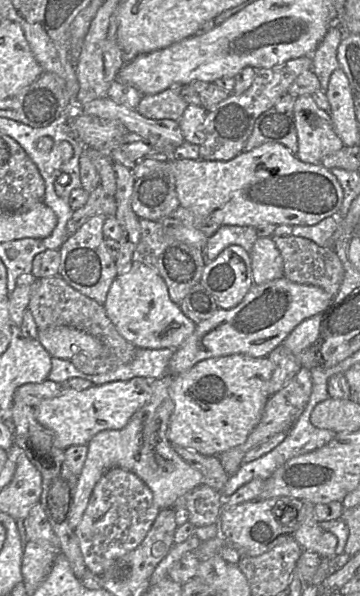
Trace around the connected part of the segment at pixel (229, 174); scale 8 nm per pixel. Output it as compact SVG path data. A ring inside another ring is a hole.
M265 143L251 151L241 152L227 161L220 160L179 160L173 157L147 155L135 164L134 176L139 179L161 162L168 161L175 177L175 187L180 206L188 209L196 217L210 219L219 225L239 225L257 227L263 224L274 225L316 225L331 216L340 217L343 202L343 189L331 170L321 163L305 163L280 143Z

